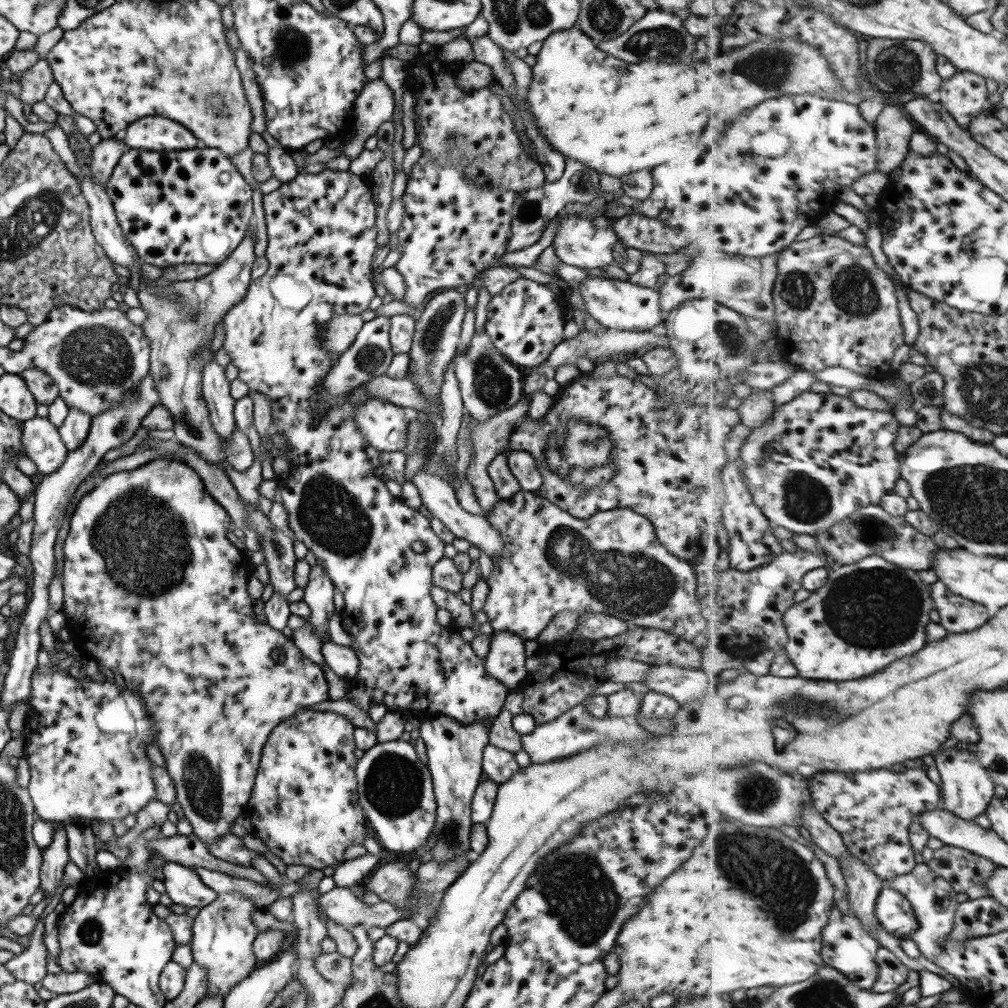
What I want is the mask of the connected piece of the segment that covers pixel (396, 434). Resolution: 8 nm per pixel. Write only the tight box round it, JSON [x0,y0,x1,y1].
[355,398,410,454]

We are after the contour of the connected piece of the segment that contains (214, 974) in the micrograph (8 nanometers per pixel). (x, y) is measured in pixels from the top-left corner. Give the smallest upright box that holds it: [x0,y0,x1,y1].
[190,892,259,998]

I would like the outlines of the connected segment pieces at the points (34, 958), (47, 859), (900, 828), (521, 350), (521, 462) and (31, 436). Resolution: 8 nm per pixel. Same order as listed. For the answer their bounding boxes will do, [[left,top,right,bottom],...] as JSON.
[[6,950,47,984],[39,821,69,896],[810,766,943,880],[485,277,567,366],[507,450,544,492],[22,416,70,474]]

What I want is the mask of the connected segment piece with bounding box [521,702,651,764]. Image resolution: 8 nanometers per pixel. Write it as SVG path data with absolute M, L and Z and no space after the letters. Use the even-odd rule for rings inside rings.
M581 702L568 710L568 712L561 714L558 718L538 725L534 732L522 737L523 750L528 752L532 763L540 764L542 762L566 758L567 756L574 756L605 740L637 739L643 742L650 741L651 738L647 735L651 733L640 726L637 716L638 714L634 714L634 716L612 716L599 719L592 716L586 710L583 702Z

